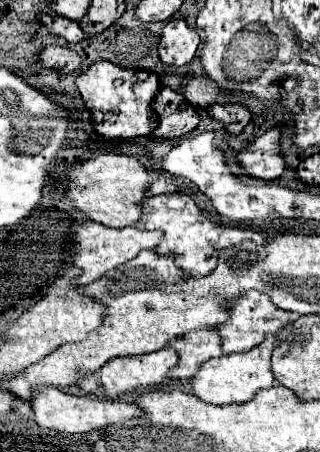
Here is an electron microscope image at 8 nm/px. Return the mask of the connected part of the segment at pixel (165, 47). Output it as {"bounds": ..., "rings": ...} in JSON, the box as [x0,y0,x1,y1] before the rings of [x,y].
{"bounds":[157,17,199,65],"rings":[[[179,17],[163,27],[157,53],[167,65],[185,65],[195,57],[199,43],[199,33],[195,33],[195,29],[191,29],[187,21]]]}

